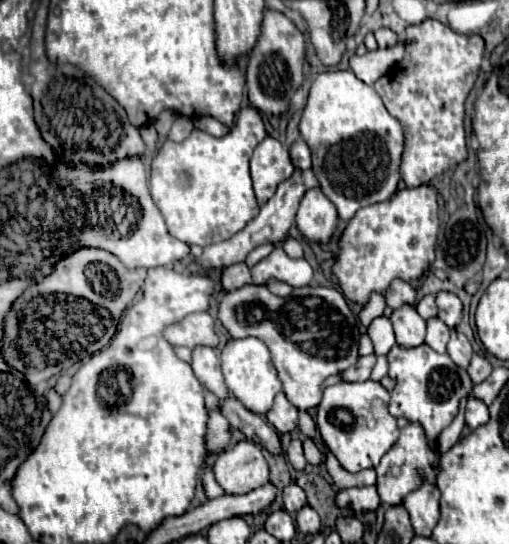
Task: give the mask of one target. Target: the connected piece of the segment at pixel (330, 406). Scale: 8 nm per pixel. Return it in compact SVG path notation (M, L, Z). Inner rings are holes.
M338 382L324 390L324 398L318 406L316 426L328 450L348 472L360 472L364 468L376 468L382 454L398 440L400 430L396 418L388 412L390 394L380 382Z

